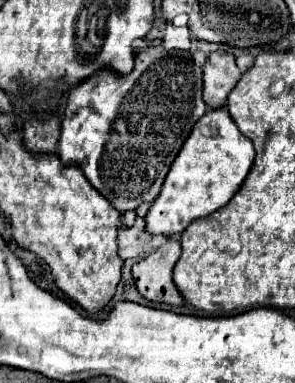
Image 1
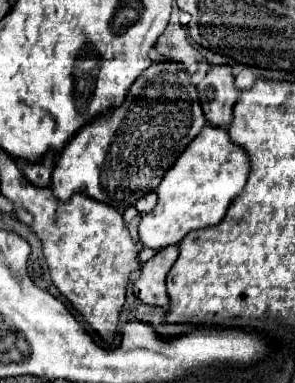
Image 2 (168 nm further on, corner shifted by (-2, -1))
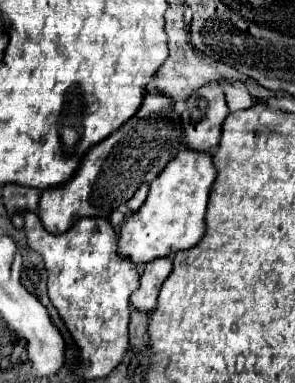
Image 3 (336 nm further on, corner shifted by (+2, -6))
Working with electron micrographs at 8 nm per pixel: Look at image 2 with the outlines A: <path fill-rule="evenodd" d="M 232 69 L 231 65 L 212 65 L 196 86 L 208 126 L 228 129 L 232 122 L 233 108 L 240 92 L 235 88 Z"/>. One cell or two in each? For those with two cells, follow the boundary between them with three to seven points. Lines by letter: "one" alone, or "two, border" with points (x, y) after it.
A: one

